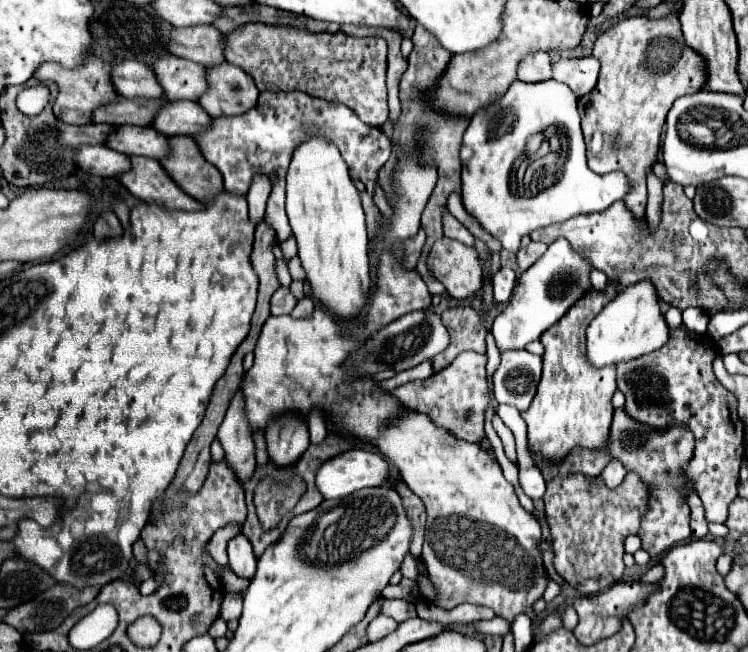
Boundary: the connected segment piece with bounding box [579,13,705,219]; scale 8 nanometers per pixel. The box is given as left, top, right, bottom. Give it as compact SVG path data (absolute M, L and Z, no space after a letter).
M675 13L663 19L649 19L649 17L627 17L621 19L617 25L609 27L599 39L595 41L592 55L601 63L599 81L589 95L579 99L579 113L581 113L581 127L587 145L587 161L589 169L605 175L611 171L623 171L629 177L631 191L625 195L625 207L637 217L645 217L645 203L647 203L647 173L653 169L657 161L657 153L661 147L661 133L665 125L665 117L677 97L697 93L705 83L705 63L699 55L695 55L689 47L685 47L679 19Z

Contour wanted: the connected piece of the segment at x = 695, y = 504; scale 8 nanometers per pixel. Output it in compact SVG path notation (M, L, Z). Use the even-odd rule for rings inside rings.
M697 493L687 495L687 503L691 507L691 531L695 539L703 539L709 529L707 529L707 519L705 519L705 507L701 505L701 499L697 497Z

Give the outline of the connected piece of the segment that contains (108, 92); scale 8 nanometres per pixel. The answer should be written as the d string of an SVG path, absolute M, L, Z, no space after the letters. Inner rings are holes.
M87 55L83 59L83 63L75 69L65 69L63 65L57 65L57 63L45 63L35 71L33 77L37 81L53 81L59 87L59 95L53 103L53 113L59 121L73 123L73 125L83 125L83 123L91 121L93 109L97 109L99 105L105 105L107 101L111 101L117 95L115 89L111 87L109 71L111 71L109 63L97 59L95 55Z

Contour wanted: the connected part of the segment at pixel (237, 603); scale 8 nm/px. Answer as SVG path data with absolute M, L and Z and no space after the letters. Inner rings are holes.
M227 593L221 603L221 617L225 621L241 617L241 593Z

